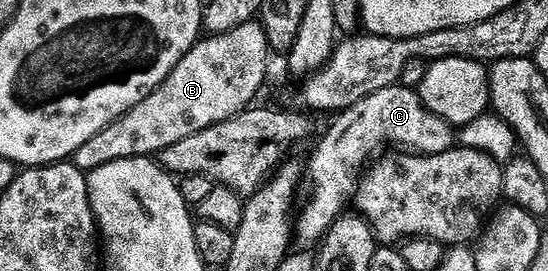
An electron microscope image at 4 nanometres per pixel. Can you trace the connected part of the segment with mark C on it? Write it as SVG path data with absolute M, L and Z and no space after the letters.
M401 83L393 85L392 87L388 87L384 91L376 91L372 95L368 95L364 99L360 99L360 103L356 103L350 109L343 109L341 113L337 114L334 126L331 127L330 131L327 133L326 138L323 139L322 142L318 145L318 150L314 153L314 158L310 161L310 173L308 169L308 185L310 181L310 198L306 201L306 206L301 209L296 217L296 237L303 241L306 245L314 245L317 246L319 242L321 242L322 238L326 236L328 230L330 230L333 225L336 224L338 218L343 216L347 212L348 206L353 202L354 193L358 189L358 183L362 180L368 166L383 152L381 151L385 145L394 145L390 147L397 147L402 151L413 151L415 153L443 153L444 151L448 151L449 149L455 148L456 145L456 129L455 126L450 125L444 119L440 119L436 115L428 112L422 100L418 97L417 92L413 89L405 89Z

